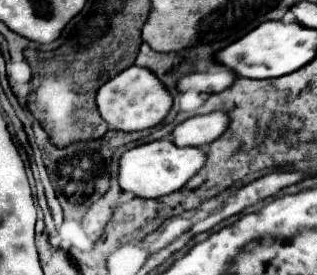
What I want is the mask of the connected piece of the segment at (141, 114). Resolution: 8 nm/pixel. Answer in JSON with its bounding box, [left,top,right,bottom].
[96,66,172,132]

